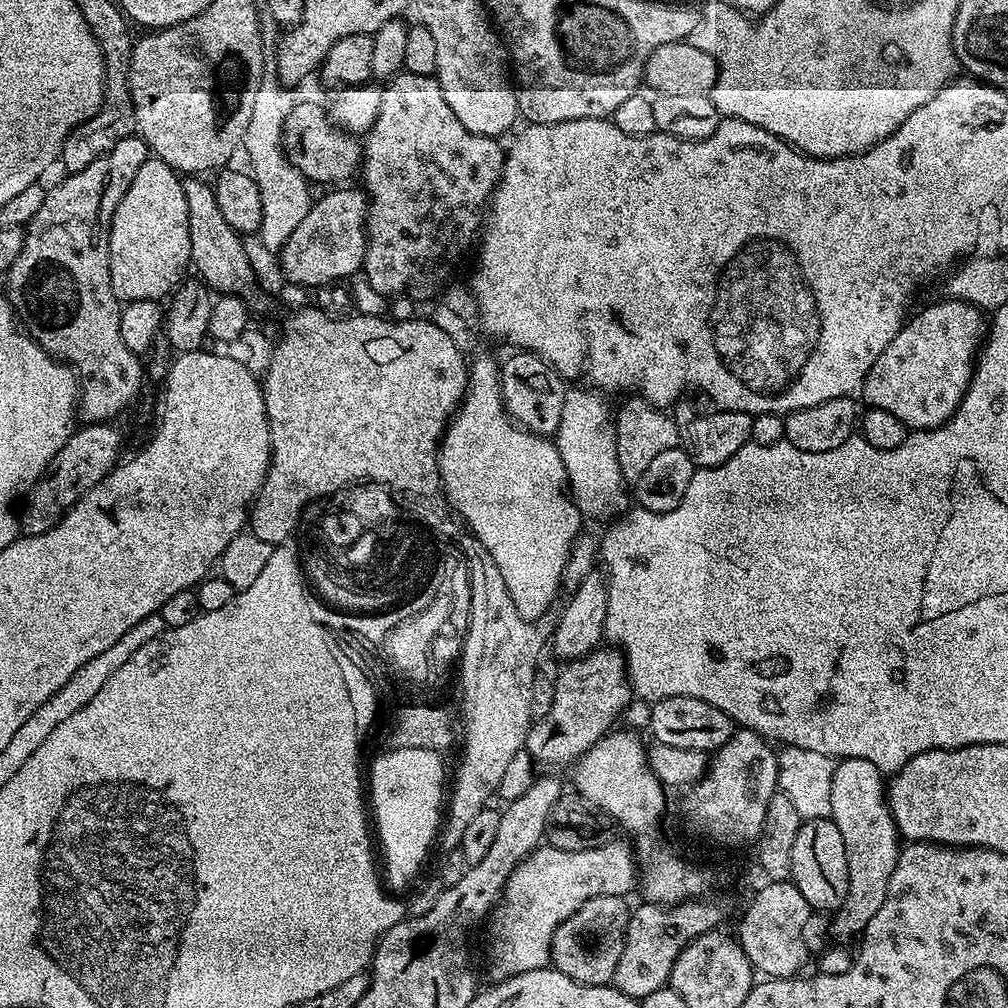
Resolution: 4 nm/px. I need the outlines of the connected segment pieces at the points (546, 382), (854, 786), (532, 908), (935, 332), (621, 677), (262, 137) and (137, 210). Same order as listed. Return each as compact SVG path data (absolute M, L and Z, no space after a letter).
M516 350L508 361L499 365L500 393L509 417L535 436L555 437L558 422L562 422L562 406L566 381L537 352Z
M866 758L841 759L831 779L830 810L830 819L842 834L842 846L846 846L848 871L846 898L831 917L830 932L837 941L855 941L863 937L870 918L886 902L890 878L900 860L902 837L888 809L885 773Z
M616 838L609 839L608 843L600 848L590 850L578 850L567 852L551 846L541 846L532 851L530 855L510 874L500 900L492 909L487 921L488 928L488 976L489 981L499 982L509 980L530 970L549 967L552 959L552 939L554 930L570 914L577 912L590 898L599 896L623 896L629 895L631 888L635 889L638 884L638 864L634 859L631 847L619 844Z
M944 298L941 304L932 304L914 316L901 326L894 342L890 342L886 350L878 354L874 366L870 366L866 374L862 393L868 408L881 408L894 414L894 418L902 418L909 430L923 430L946 423L958 410L962 398L968 392L974 371L974 357L978 352L976 340L983 341L986 336L986 316L973 304L951 298Z
M601 646L595 652L567 661L554 676L554 706L546 718L535 721L528 729L523 751L540 764L575 765L590 746L607 736L612 724L625 715L625 709L634 699L628 685L628 669L624 657L615 647Z
M265 71L262 86L258 86L258 94L254 98L250 123L246 126L242 145L243 155L248 155L250 175L256 180L258 194L262 194L262 222L258 239L272 254L279 253L286 238L294 234L298 222L306 218L314 203L314 196L308 193L309 181L288 161L288 153L283 145L284 123L294 103L292 92L291 87L280 83L275 71Z
M150 158L142 162L130 190L114 210L108 235L110 286L117 300L163 301L189 271L190 214L186 214L186 190L181 173L166 162Z

